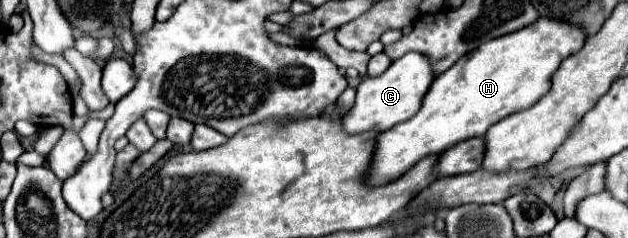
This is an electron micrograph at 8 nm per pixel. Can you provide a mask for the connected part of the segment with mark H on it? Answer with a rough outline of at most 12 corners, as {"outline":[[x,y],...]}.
{"outline":[[539,17],[435,77],[379,135],[367,183],[485,135],[585,45]]}

